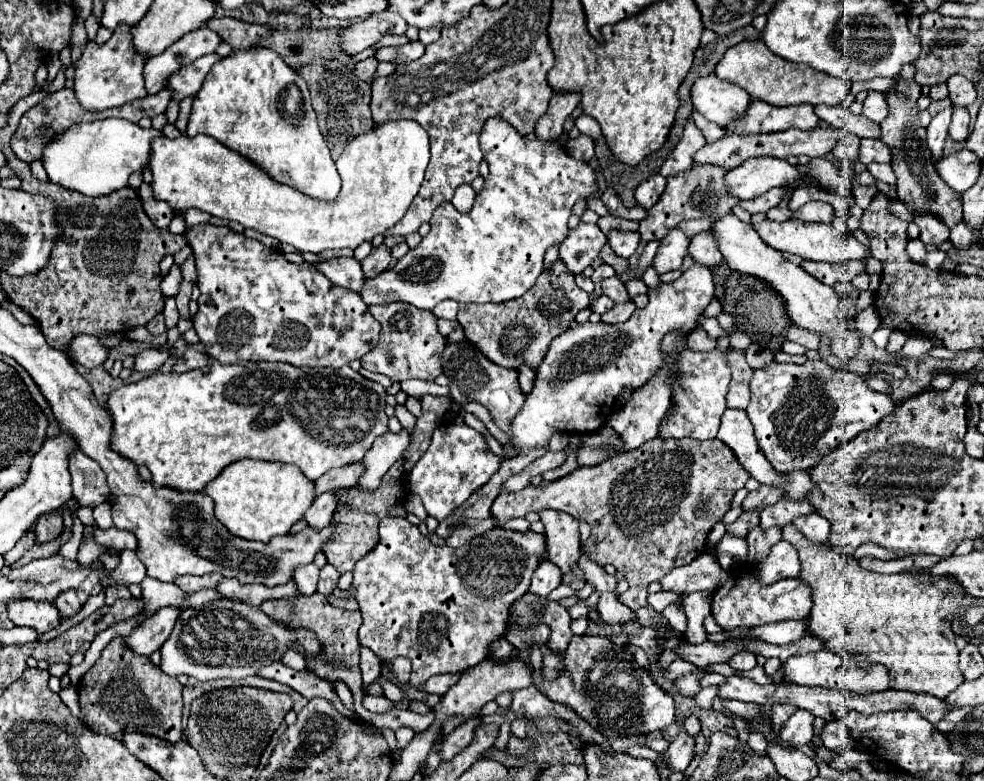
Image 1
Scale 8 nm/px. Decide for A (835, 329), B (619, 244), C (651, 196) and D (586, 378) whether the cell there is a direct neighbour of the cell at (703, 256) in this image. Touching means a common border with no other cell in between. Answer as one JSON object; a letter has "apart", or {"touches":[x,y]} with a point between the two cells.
{"A":{"touches":[718,243]},"B":"apart","C":"apart","D":{"touches":[704,265]}}

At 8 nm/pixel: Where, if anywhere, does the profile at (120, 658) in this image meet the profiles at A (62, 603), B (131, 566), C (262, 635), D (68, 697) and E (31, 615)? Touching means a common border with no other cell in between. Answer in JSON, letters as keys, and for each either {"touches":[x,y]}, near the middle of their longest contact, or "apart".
{"A":"apart","B":"apart","C":{"touches":[166,673]},"D":{"touches":[78,704]},"E":"apart"}

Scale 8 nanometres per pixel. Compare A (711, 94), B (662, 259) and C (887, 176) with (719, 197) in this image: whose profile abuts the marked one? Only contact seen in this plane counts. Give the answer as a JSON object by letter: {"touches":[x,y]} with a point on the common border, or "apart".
{"A":"apart","B":{"touches":[667,233]},"C":"apart"}

